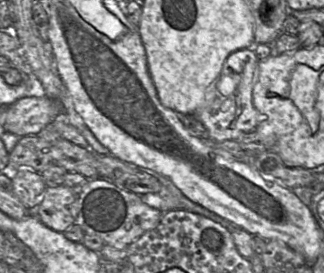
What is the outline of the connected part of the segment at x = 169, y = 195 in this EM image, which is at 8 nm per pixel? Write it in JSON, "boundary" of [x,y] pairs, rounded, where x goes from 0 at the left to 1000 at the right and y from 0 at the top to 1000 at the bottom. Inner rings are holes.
{"boundary":[[[481,630],[460,634],[485,652],[488,663],[500,674],[500,692],[488,711],[435,714],[435,722],[448,725],[448,736],[463,755],[491,766],[503,780],[525,769],[565,769],[623,788],[679,821],[710,853],[722,850],[731,835],[738,835],[716,813],[583,733],[519,652],[485,637]]]}

